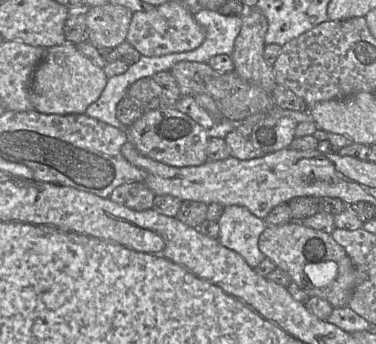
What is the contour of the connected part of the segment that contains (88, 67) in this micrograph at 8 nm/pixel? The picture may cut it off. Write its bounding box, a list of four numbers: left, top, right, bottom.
[30,42,108,114]

